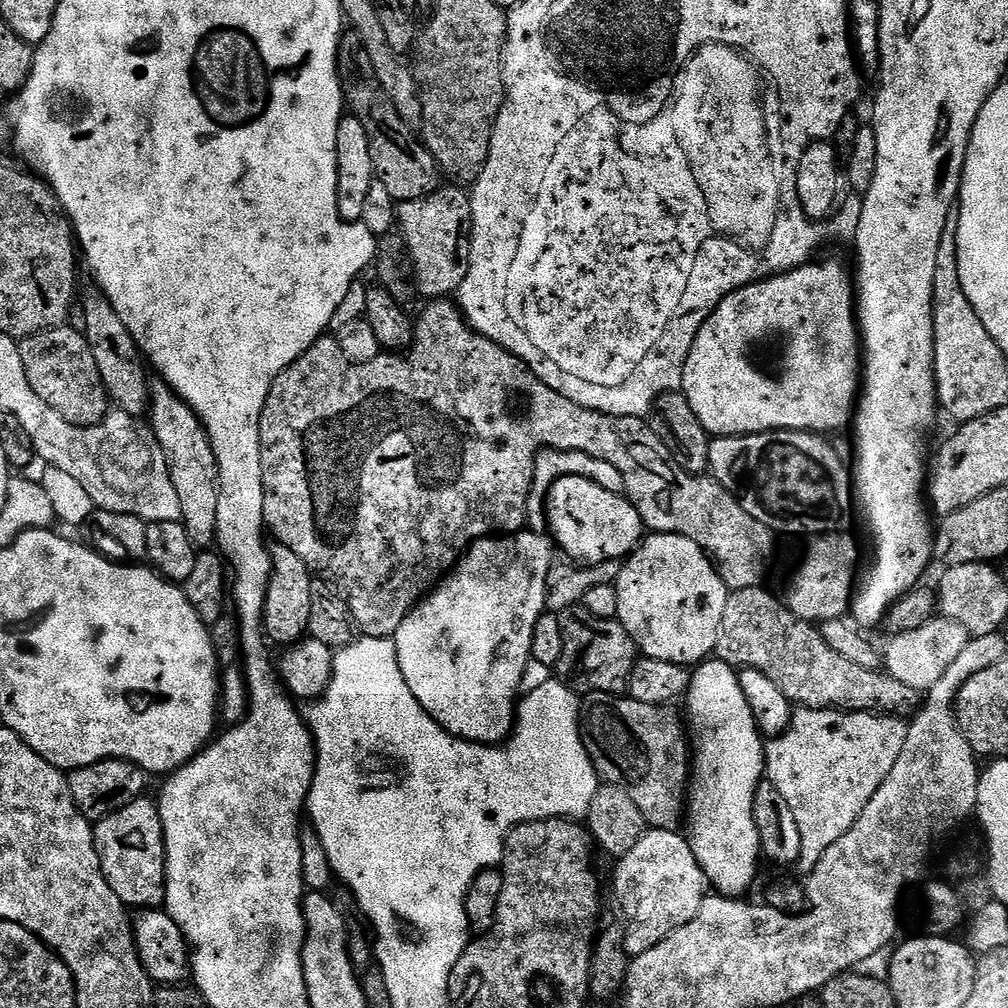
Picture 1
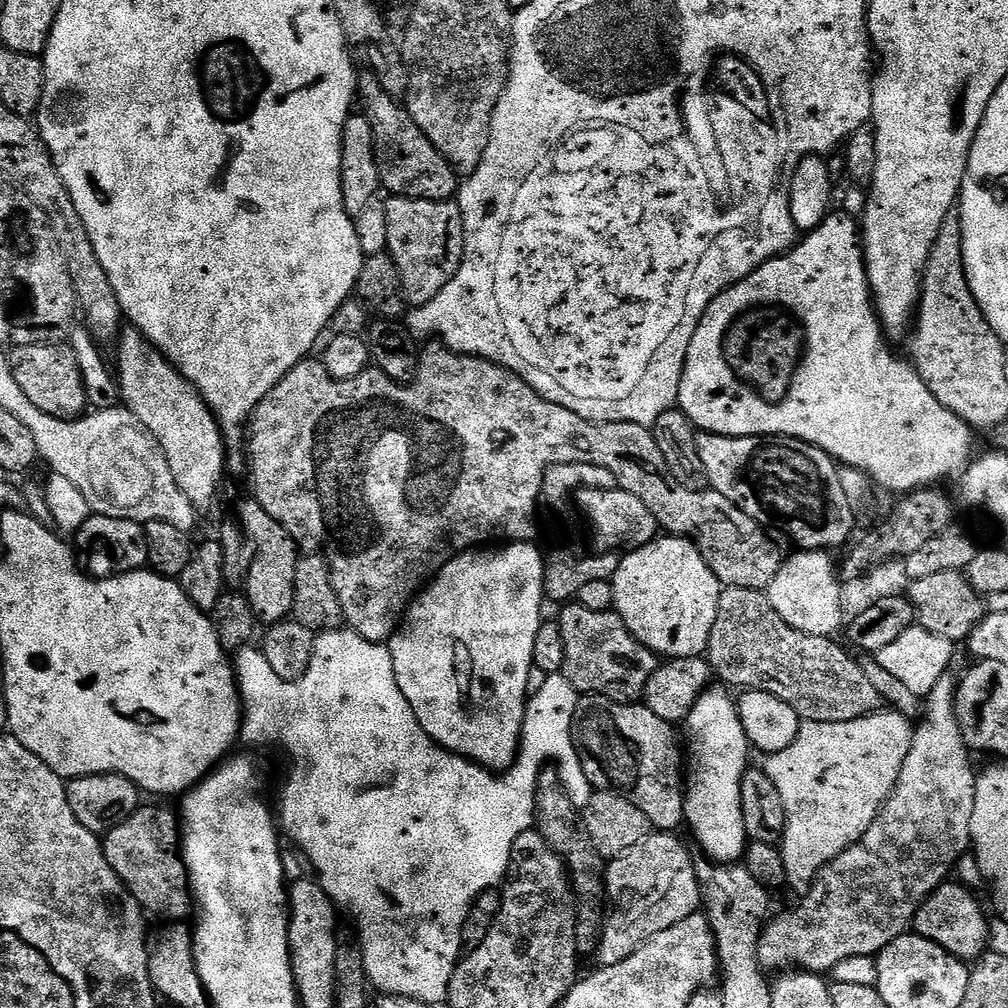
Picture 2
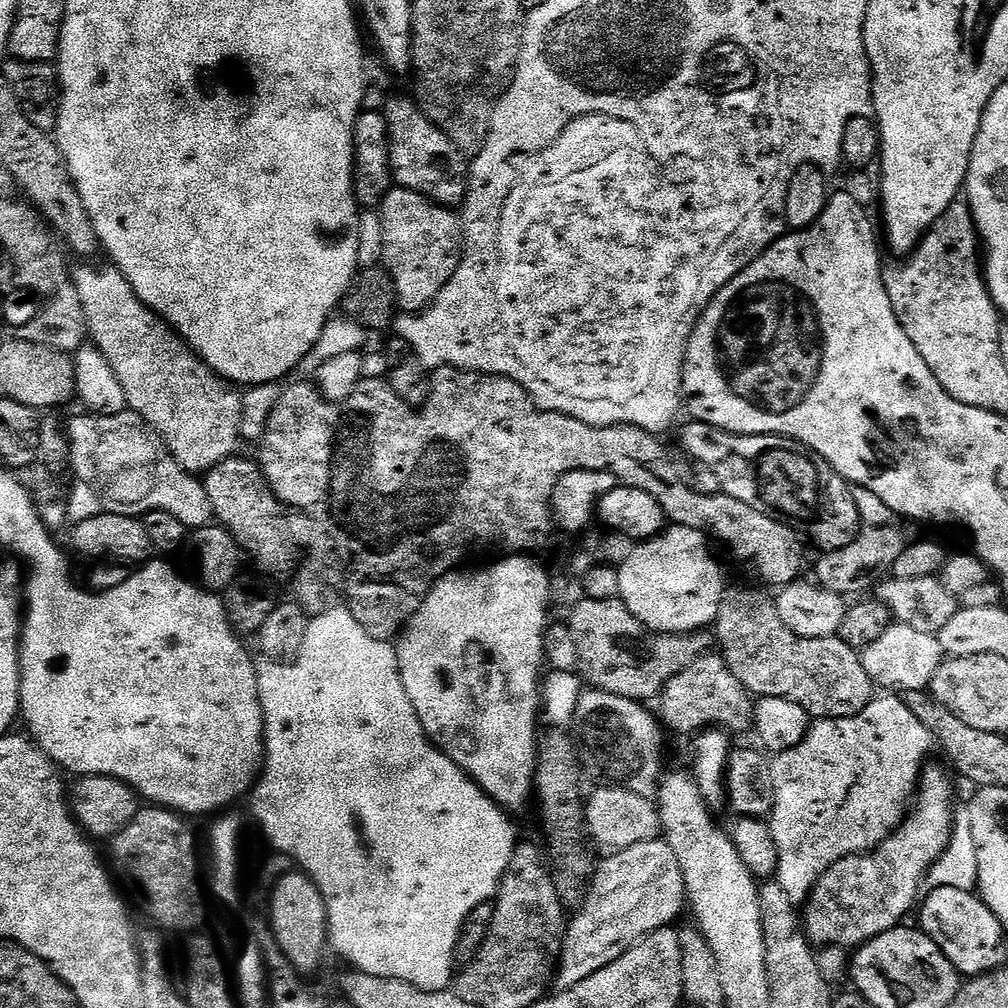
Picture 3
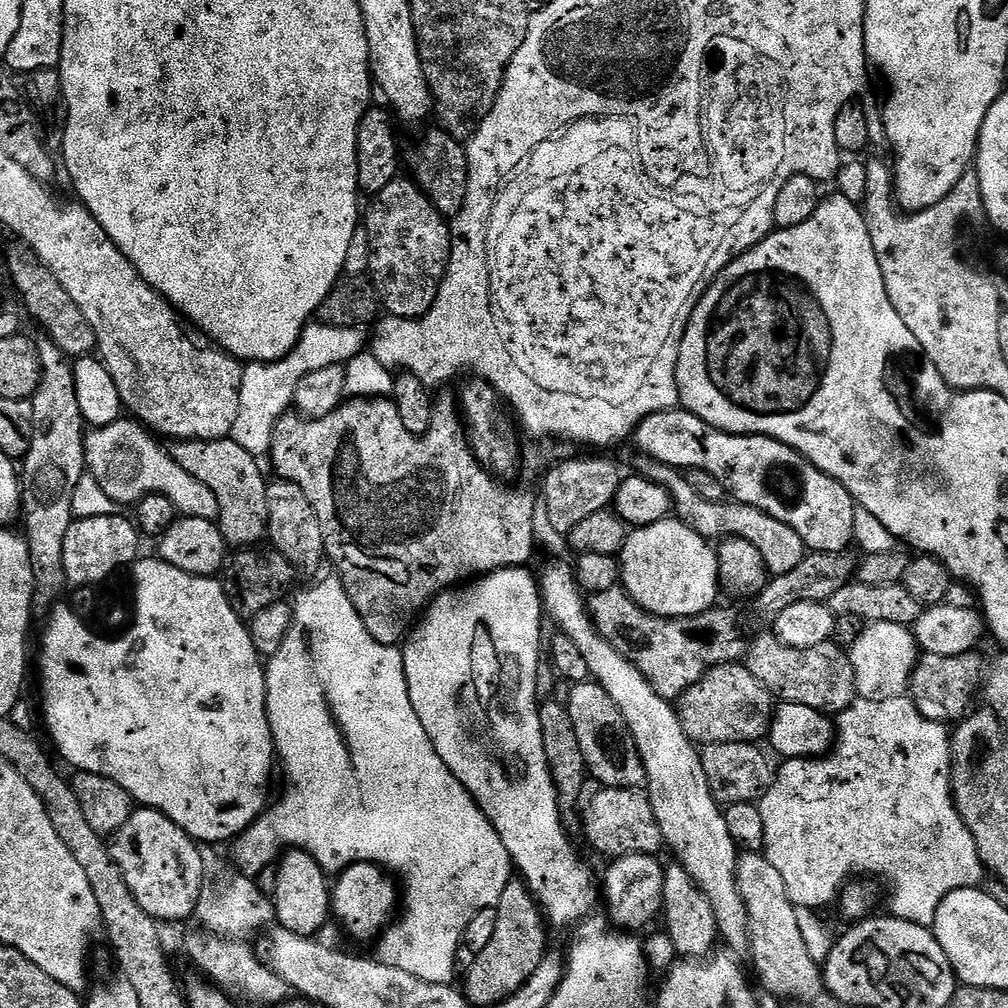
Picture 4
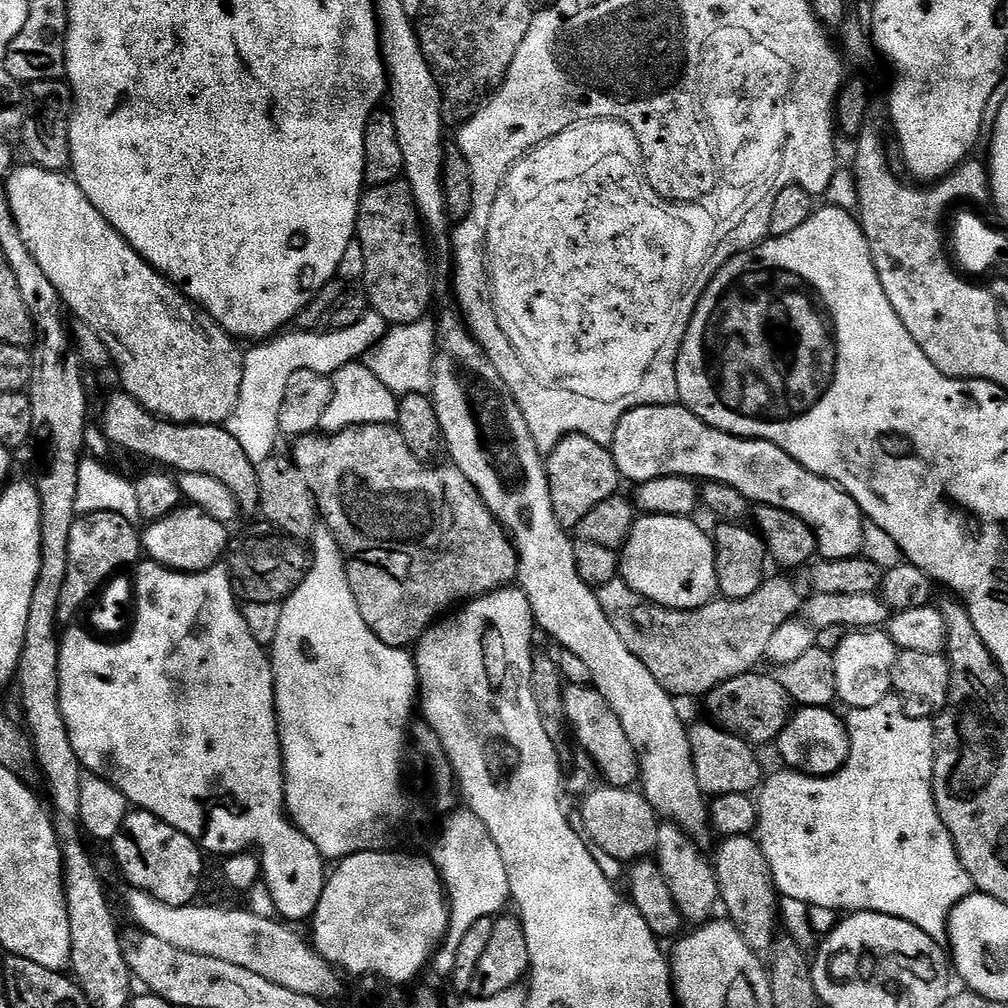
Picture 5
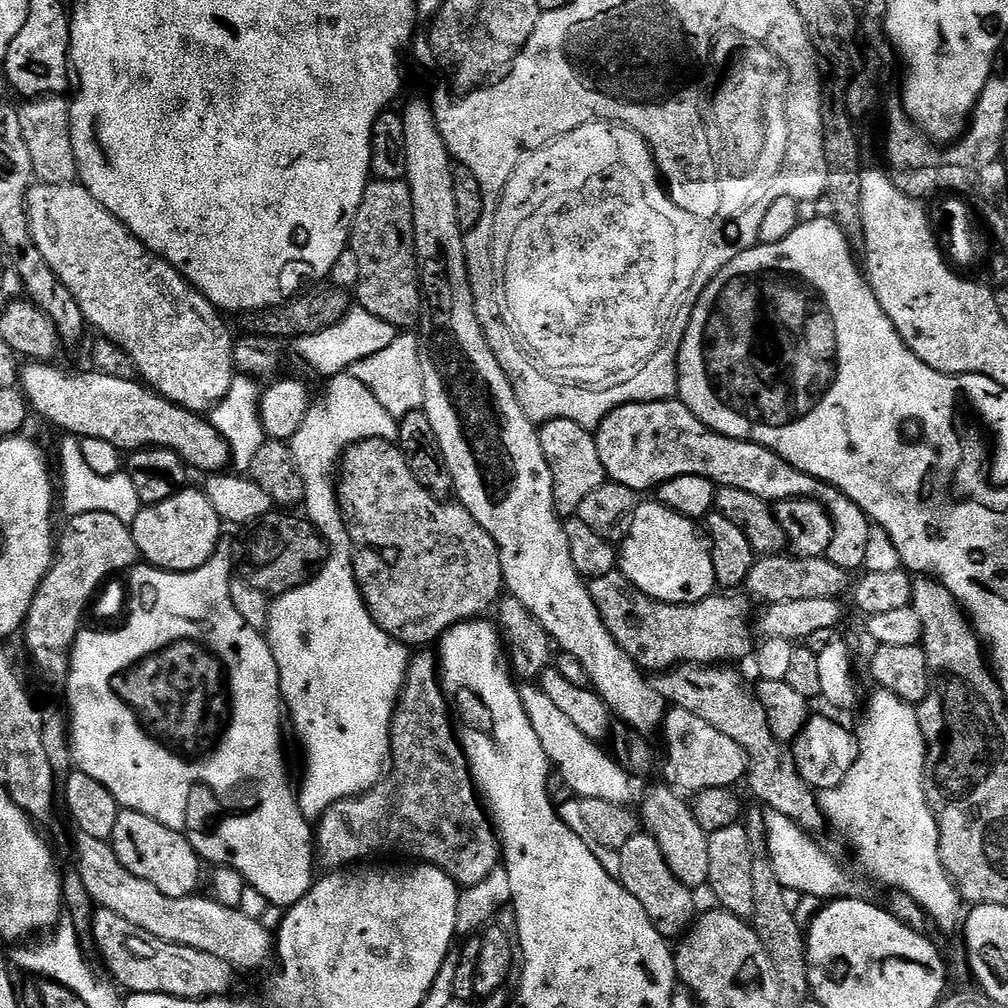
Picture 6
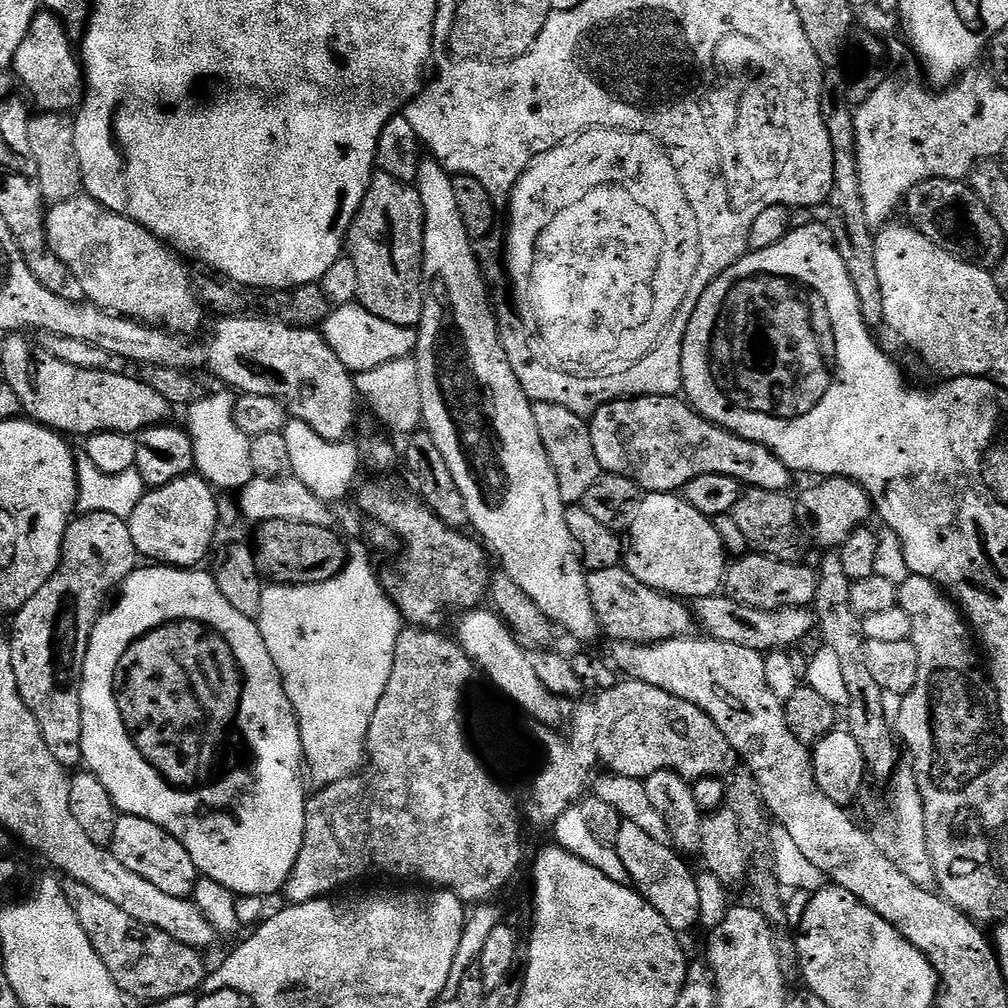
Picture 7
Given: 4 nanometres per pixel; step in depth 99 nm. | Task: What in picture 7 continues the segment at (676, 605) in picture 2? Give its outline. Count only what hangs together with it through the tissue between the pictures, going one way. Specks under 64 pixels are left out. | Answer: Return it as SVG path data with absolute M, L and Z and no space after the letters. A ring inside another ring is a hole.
M650 492L641 499L638 518L634 518L626 536L626 567L638 582L650 586L655 592L684 602L695 602L721 591L726 553L713 521L694 510L683 495Z

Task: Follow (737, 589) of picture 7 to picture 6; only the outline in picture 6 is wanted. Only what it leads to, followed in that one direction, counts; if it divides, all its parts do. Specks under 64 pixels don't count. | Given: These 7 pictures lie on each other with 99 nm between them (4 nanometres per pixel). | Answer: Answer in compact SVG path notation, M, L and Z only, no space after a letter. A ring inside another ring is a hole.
M781 554L759 557L742 588L753 601L761 600L764 606L771 606L778 602L803 602L810 598L840 600L843 592L848 588L848 580L850 573L842 570L842 566L834 566L834 562L830 562L827 556L802 558Z

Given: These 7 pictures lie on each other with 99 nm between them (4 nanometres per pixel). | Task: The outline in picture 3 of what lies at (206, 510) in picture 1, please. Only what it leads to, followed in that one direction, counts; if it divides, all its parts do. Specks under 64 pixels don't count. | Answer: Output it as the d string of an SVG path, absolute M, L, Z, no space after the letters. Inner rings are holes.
M92 262L81 264L84 265L77 272L75 269L71 277L82 302L84 323L88 326L91 343L105 356L114 370L125 394L127 407L143 418L172 458L187 472L206 474L224 460L233 459L237 455L236 447L242 444L240 419L243 395L214 370L210 370L210 366L203 364L199 356L188 347L188 343L162 317L141 302L138 294L134 294L130 282L126 282L118 269L114 266L95 268Z

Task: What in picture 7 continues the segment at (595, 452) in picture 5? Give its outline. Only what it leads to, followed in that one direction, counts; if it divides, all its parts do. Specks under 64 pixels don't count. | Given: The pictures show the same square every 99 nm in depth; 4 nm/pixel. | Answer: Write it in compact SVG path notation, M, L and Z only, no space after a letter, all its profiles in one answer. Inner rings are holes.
M550 402L533 404L532 413L538 426L538 434L542 438L542 446L558 478L558 490L562 494L562 502L565 506L579 505L586 498L590 486L594 486L594 482L598 482L598 478L602 475L598 454L594 454L594 442L590 438L589 421L583 416L574 414L574 410L566 410L566 406Z

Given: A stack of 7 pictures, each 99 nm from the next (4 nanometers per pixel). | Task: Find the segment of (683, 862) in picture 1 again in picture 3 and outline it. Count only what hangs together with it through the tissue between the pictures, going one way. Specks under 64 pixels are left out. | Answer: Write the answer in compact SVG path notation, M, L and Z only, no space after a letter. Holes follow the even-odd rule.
M662 838L659 840L651 840L650 842L638 842L638 846L630 846L621 852L612 852L605 860L601 859L596 866L596 873L592 875L592 883L588 885L588 897L584 899L584 904L575 913L576 916L567 921L566 931L564 934L564 945L560 951L560 963L554 972L554 984L557 989L573 988L578 982L582 982L586 978L590 978L590 974L594 974L598 970L602 970L610 962L614 962L625 952L627 948L637 944L639 940L650 935L654 930L666 928L675 925L677 922L676 915L680 911L685 911L686 897L684 894L684 879L682 878L682 866L678 866L678 858L674 858L674 850L670 850L670 846Z

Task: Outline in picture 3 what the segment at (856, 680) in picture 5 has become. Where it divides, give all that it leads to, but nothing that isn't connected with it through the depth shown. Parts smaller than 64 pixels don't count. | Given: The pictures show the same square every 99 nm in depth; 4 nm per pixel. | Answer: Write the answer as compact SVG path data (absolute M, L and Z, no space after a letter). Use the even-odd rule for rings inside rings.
M893 623L868 648L863 649L862 663L866 674L872 679L873 685L888 690L891 684L897 684L908 692L918 692L931 685L938 666L946 657L939 639L933 634L922 634L922 630L912 630L905 624Z

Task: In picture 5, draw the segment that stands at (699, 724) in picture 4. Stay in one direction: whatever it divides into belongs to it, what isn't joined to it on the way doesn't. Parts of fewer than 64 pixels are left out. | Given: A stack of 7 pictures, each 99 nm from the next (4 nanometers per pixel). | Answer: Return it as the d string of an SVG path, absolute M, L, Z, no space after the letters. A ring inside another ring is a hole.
M760 670L742 674L722 682L706 697L711 723L724 728L735 736L740 736L753 746L771 745L788 725L788 717L793 711L793 701L789 700L786 690L776 680L775 675L763 676Z

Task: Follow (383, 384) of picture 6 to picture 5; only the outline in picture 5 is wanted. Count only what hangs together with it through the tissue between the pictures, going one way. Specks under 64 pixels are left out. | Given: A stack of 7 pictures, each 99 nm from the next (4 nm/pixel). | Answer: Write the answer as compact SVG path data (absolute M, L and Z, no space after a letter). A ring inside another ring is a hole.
M425 318L413 324L397 324L363 357L362 362L398 398L410 394L429 395L432 391L432 365L436 362L436 324Z

